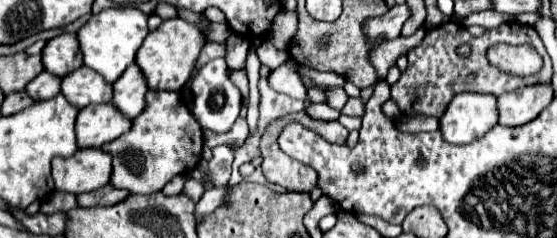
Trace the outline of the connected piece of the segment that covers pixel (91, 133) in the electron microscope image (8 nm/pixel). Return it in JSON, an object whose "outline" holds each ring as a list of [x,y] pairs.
{"outline":[[[113,103],[87,105],[79,111],[75,131],[79,147],[101,147],[131,129],[131,119],[125,117]]]}

